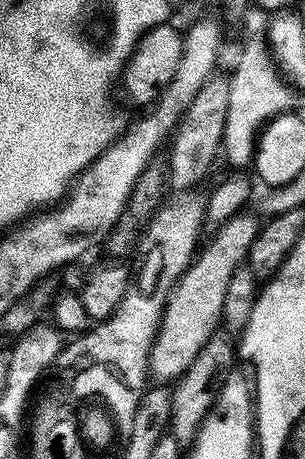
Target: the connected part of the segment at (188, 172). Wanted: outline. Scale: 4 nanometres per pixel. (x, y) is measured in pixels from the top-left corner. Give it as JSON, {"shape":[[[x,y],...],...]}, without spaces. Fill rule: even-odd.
{"shape":[[[215,74],[196,90],[196,98],[188,102],[181,119],[172,133],[168,184],[174,190],[194,190],[198,183],[214,168],[214,159],[219,159],[224,138],[224,122],[228,118],[228,90],[230,81],[225,75]]]}

